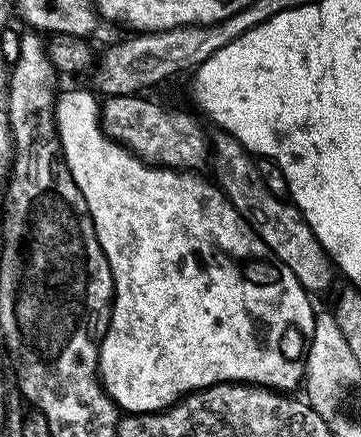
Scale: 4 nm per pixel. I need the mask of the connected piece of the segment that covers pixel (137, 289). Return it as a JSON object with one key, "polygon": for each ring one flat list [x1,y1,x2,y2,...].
{"polygon":[[88,87,73,88,70,92,62,91,58,95,55,111,57,113,57,133,61,139,61,153,67,162,67,170,71,170,71,178,75,178,75,186,79,186,79,194,87,202,87,210,93,219,95,234,99,238,99,246,109,263,113,275,113,313,109,319,109,329,101,343,97,374,101,377,101,387,113,399,113,403,125,414,156,412,176,404,182,396,197,392,200,388,209,388,213,384,259,384,262,388,274,390,293,390,305,378,305,355,309,350,309,340,313,337,313,318,315,309,310,293,291,274,286,264,278,264,273,259,269,248,252,231,249,223,239,215,235,206,226,198,216,183,207,181,193,170,176,168,159,168,145,163,134,156,129,149,116,144,101,129,101,105,98,97]]}

